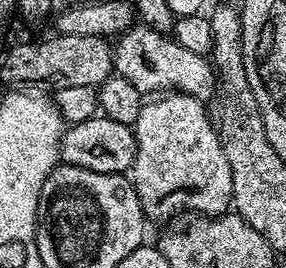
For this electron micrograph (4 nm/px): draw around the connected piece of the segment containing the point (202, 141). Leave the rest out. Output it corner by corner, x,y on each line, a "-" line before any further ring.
174,90
148,100
133,125
135,157
129,169
144,217
151,221
171,220
182,212
203,218
224,215
233,204
233,174
208,105
200,97

